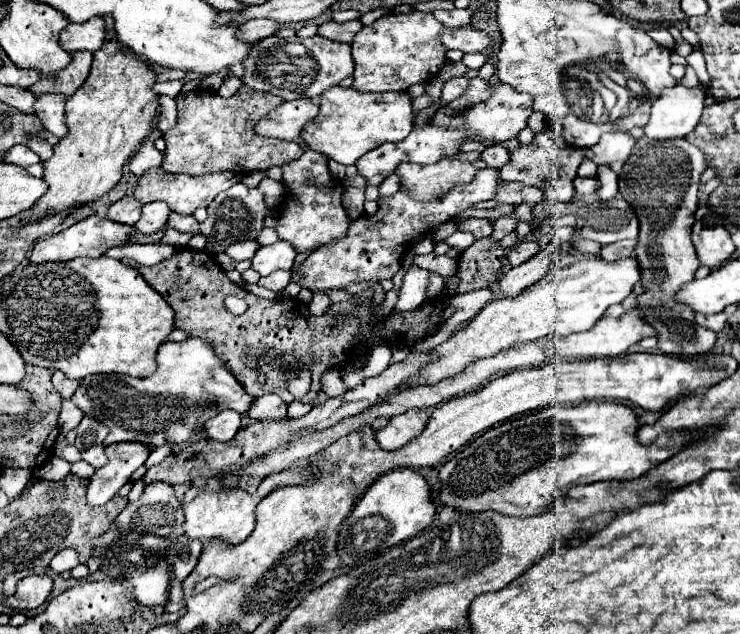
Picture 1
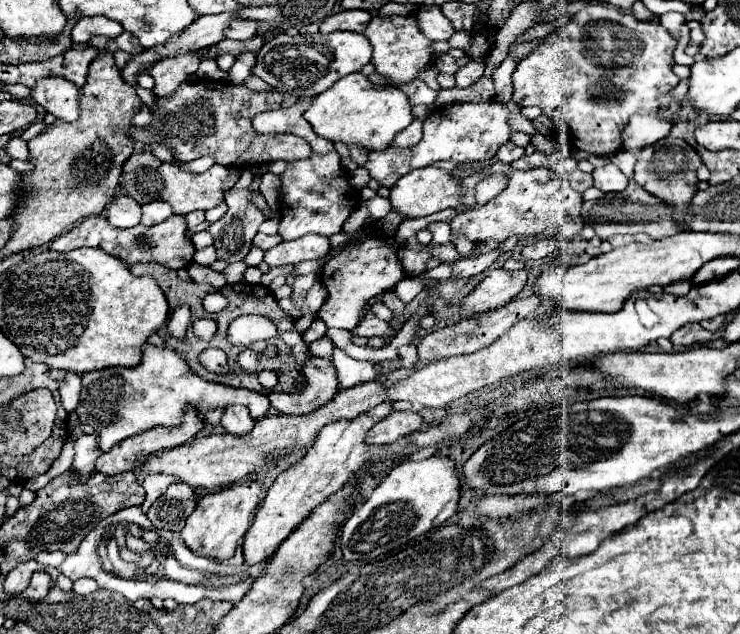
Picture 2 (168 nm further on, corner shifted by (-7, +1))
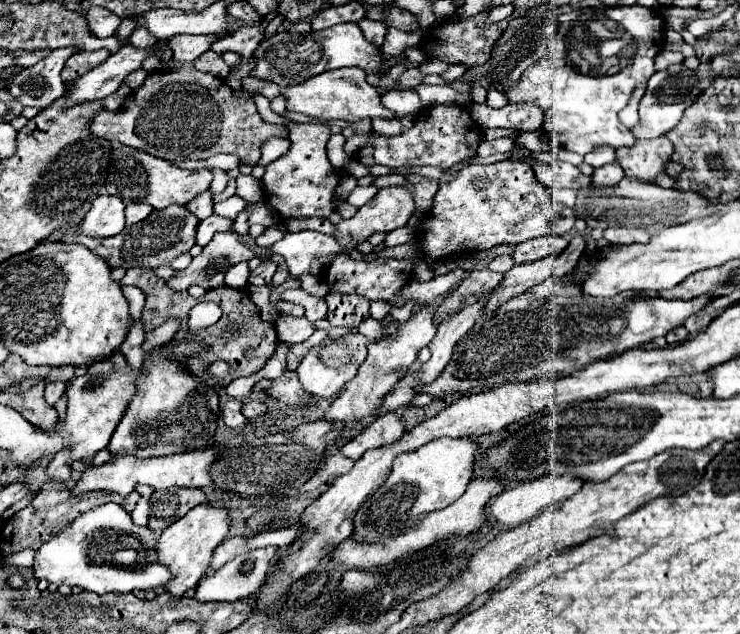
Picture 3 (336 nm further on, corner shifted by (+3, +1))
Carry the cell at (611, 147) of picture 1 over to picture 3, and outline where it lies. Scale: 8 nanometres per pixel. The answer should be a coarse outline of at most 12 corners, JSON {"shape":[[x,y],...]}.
{"shape":[[671,65],[647,81],[635,139],[671,131],[697,99],[695,71]]}

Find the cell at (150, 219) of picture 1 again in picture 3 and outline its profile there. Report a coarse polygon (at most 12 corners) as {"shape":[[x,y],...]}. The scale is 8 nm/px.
{"shape":[[145,203],[125,207],[127,225],[149,217],[153,209]]}

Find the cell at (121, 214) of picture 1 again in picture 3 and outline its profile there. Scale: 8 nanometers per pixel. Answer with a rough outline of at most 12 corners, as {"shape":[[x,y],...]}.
{"shape":[[101,195],[77,231],[113,237],[125,227],[121,199]]}

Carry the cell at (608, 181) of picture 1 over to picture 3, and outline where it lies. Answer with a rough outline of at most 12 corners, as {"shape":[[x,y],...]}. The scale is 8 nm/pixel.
{"shape":[[561,189],[553,193],[555,205],[575,207],[577,191]]}

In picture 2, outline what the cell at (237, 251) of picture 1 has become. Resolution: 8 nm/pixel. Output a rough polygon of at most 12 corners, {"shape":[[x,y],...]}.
{"shape":[[257,233],[253,245],[267,251],[283,241],[281,235]]}

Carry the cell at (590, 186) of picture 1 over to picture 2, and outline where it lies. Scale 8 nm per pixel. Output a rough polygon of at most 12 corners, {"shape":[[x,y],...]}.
{"shape":[[613,163],[595,169],[593,185],[619,193],[627,177]]}

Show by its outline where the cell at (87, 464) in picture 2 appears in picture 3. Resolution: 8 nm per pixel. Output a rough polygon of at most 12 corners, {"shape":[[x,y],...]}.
{"shape":[[59,451],[47,465],[57,481],[71,477],[69,451]]}

